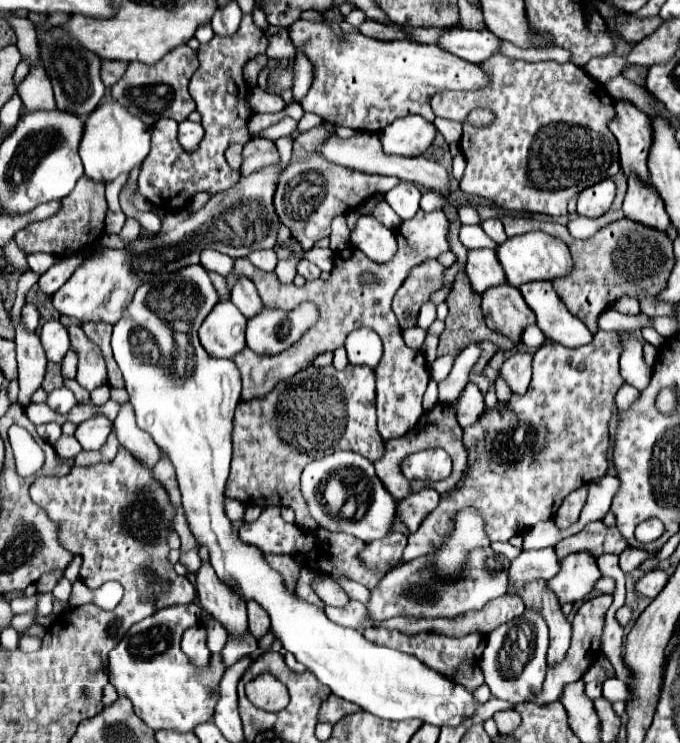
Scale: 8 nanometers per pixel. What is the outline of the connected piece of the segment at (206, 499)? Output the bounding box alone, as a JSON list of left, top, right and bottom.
[112,265,478,727]

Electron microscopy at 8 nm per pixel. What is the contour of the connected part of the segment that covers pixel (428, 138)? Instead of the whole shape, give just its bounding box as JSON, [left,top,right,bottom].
[380,115,436,157]

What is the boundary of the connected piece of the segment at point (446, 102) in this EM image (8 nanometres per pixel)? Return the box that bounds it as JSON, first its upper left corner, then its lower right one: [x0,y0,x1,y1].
[432,53,620,217]

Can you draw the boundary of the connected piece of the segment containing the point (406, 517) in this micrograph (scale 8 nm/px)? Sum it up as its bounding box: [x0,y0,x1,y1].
[396,489,440,533]

